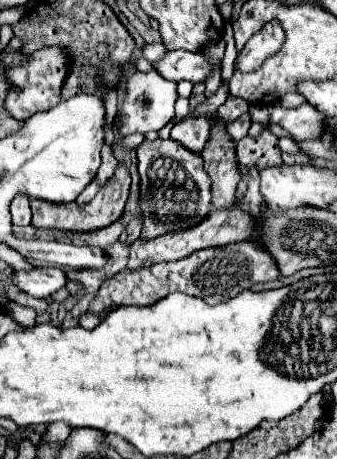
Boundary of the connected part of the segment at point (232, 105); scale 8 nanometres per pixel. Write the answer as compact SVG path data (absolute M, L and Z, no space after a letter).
M228 96L228 100L226 100L226 104L222 104L220 108L218 108L218 114L220 114L220 118L224 120L224 122L228 122L228 120L236 120L240 114L244 114L244 112L248 112L248 102L246 100L240 100L240 98L236 98L236 96Z

